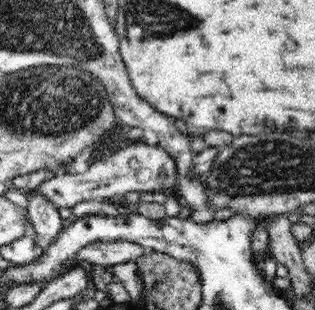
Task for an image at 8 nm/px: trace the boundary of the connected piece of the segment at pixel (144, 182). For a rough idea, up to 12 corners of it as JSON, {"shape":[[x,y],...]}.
{"shape":[[142,141],[56,174],[42,193],[58,208],[128,192],[170,193],[176,161]]}

